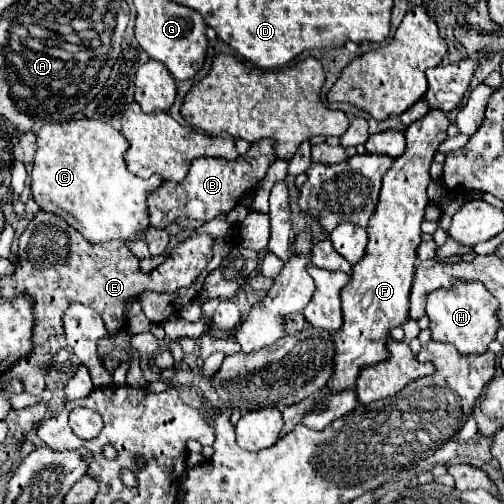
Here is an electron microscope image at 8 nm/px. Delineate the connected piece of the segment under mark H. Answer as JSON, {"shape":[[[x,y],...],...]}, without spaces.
{"shape":[[[455,281],[449,289],[427,295],[427,317],[433,341],[451,343],[461,355],[485,353],[501,323],[497,321],[497,299],[479,281]]]}

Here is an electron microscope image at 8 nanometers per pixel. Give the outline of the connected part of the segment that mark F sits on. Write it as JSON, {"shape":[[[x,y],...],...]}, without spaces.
{"shape":[[[429,111],[419,121],[411,123],[405,129],[405,153],[393,161],[383,177],[379,203],[367,225],[369,243],[365,257],[351,269],[351,281],[341,289],[343,325],[333,333],[335,367],[327,383],[331,393],[355,389],[355,381],[363,367],[371,367],[389,357],[389,331],[409,321],[409,293],[415,275],[417,247],[421,243],[421,221],[425,205],[429,203],[429,165],[439,143],[447,139],[447,127],[449,119],[441,111]]]}

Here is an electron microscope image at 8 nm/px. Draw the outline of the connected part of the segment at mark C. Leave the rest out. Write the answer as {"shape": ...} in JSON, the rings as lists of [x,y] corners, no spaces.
{"shape":[[[97,119],[47,123],[37,135],[37,145],[39,149],[31,171],[31,190],[35,203],[43,211],[65,217],[65,221],[91,243],[133,239],[141,233],[141,229],[149,227],[145,199],[161,185],[163,179],[159,175],[141,179],[127,171],[123,153],[129,143],[117,129]]]}

